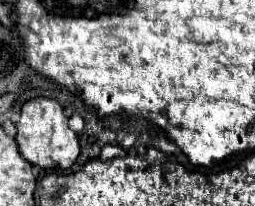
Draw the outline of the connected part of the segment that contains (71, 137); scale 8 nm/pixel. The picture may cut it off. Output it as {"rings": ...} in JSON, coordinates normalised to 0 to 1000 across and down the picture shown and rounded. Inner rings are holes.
{"rings":[[[122,476],[90,505],[67,612],[67,709],[98,777],[114,777],[129,806],[153,806],[169,825],[239,816],[263,825],[302,786],[310,757],[310,680],[302,650],[271,621],[263,563],[247,553],[247,524],[224,485],[200,476]]]}

